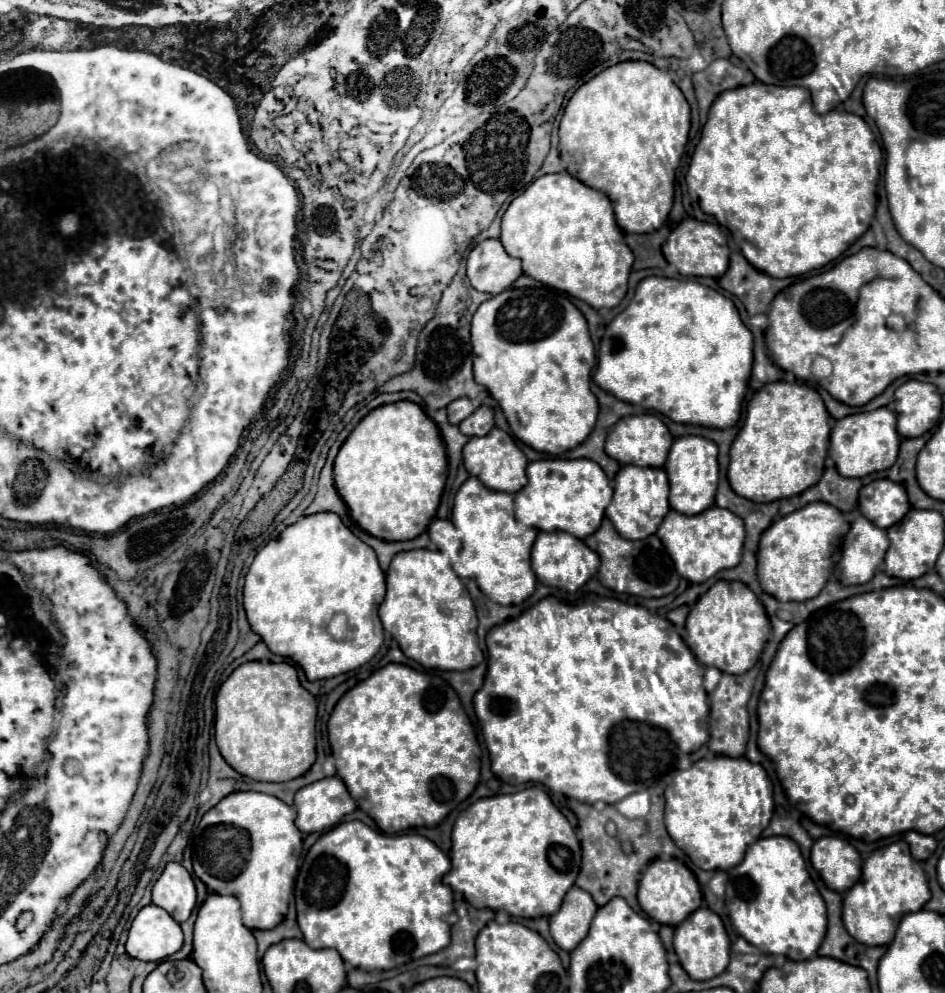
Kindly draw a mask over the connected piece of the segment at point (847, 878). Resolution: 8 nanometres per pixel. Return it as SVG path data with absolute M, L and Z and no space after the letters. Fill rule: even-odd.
M821 837L813 843L811 865L837 893L845 893L861 879L861 857L857 849L841 837Z

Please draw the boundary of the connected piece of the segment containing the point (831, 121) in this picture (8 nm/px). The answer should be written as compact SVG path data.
M755 81L745 87L735 87L729 91L723 91L709 109L709 119L701 131L701 139L695 147L695 153L691 157L691 165L687 171L687 185L691 191L699 195L699 207L703 213L713 215L719 225L727 227L739 245L745 259L759 271L771 275L771 277L795 277L805 275L813 269L821 269L827 263L835 261L851 243L855 243L871 225L871 219L875 215L877 203L877 179L879 179L879 163L883 157L883 149L877 143L873 131L869 125L847 111L829 111L825 115L819 115L813 111L811 95L805 87L777 87L777 85L765 85L761 81Z

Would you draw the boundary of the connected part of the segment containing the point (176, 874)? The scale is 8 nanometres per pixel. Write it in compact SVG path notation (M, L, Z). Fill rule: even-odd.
M169 863L165 867L153 885L153 905L165 909L177 923L189 919L195 907L195 883L183 865Z

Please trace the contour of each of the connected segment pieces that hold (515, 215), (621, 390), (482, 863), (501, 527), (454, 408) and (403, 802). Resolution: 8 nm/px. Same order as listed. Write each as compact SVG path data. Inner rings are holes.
M569 173L543 175L535 179L519 197L511 201L501 221L501 243L511 257L523 261L523 273L535 281L555 287L568 297L589 303L593 309L617 307L627 293L627 279L633 265L633 253L625 245L623 231L615 223L611 201L605 193L585 187Z
M647 277L637 285L629 307L607 325L593 381L619 401L657 411L675 423L729 429L741 417L751 365L753 335L743 325L731 299L697 281Z
M527 787L513 795L479 799L457 817L453 825L451 865L445 883L461 893L471 907L505 911L513 917L547 917L561 907L565 893L579 875L581 845L573 827L551 803L549 795L541 787Z
M469 477L457 491L449 521L459 539L459 559L453 561L447 553L439 551L463 581L475 578L479 589L499 605L519 605L533 595L537 577L529 567L529 551L537 537L537 529L525 527L513 517L513 495L489 491L479 479Z
M461 397L461 399L457 399L457 401L453 401L453 403L447 405L447 419L449 419L451 425L459 425L459 423L461 423L463 419L467 419L473 411L475 411L473 401L467 399L467 397Z
M389 663L383 669L375 671L369 679L357 683L353 689L349 689L339 699L339 703L335 705L335 709L329 717L329 723L327 723L327 731L329 731L332 755L335 758L335 765L337 765L337 777L339 777L339 771L341 771L341 781L349 787L349 793L353 795L359 809L363 809L377 823L377 827L383 833L397 833L397 831L405 831L405 829L411 829L411 827L437 827L461 801L465 801L473 793L473 789L479 781L479 767L481 765L479 765L479 757L475 755L475 753L479 753L477 737L472 723L469 723L469 717L463 713L463 707L461 707L457 693L441 677L415 671L407 665Z

